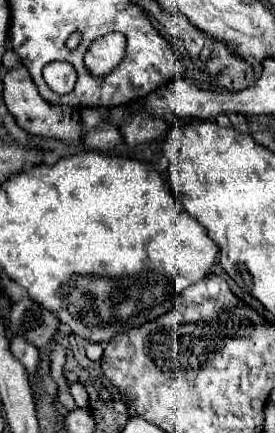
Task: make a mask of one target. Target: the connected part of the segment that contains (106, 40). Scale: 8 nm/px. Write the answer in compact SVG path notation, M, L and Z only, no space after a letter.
M113 32L97 38L85 54L87 72L93 78L105 78L107 74L111 74L125 58L125 46L127 46L127 40L121 32Z

